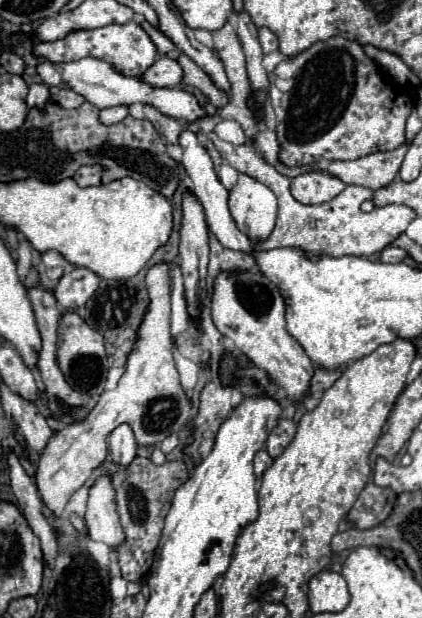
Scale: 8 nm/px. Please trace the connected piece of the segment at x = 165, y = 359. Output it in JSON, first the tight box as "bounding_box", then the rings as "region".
{"bounding_box":[37,264,191,516],"region":[[[157,264],[149,268],[145,282],[149,288],[151,304],[139,326],[139,336],[135,340],[133,352],[127,358],[127,372],[115,390],[101,394],[99,402],[83,422],[67,424],[63,430],[53,434],[41,454],[37,468],[37,488],[45,506],[57,516],[63,512],[69,496],[79,490],[89,480],[93,470],[107,460],[107,438],[115,426],[123,422],[129,424],[139,446],[159,446],[163,438],[167,438],[171,432],[179,432],[191,418],[191,402],[181,388],[173,362],[173,344],[169,332],[171,284],[167,266]]]}

